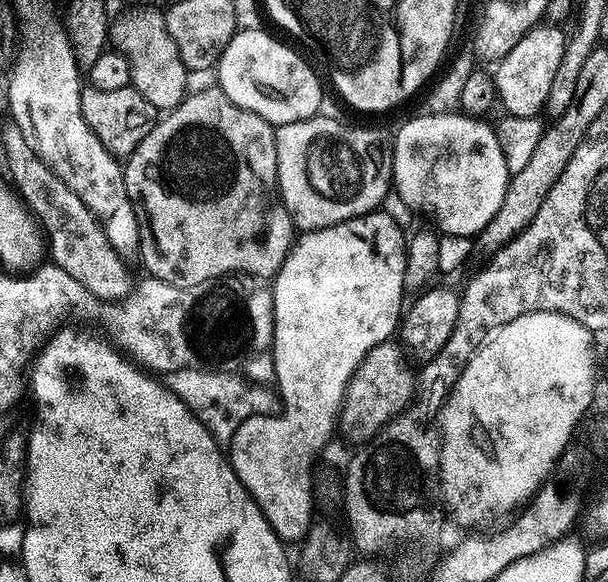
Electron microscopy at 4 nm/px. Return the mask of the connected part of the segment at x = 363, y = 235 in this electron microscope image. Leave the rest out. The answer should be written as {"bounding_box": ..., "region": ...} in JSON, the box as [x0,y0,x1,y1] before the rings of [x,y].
{"bounding_box":[229,211,407,543],"region":[[[376,211],[366,213],[363,217],[354,217],[348,221],[342,221],[336,225],[330,225],[324,229],[312,229],[304,232],[291,246],[285,263],[273,278],[274,294],[274,342],[273,354],[275,358],[275,380],[274,384],[279,385],[279,393],[283,396],[283,417],[275,421],[275,425],[263,425],[260,429],[251,429],[247,434],[236,436],[229,449],[229,460],[234,467],[235,473],[241,479],[241,483],[249,491],[249,495],[259,505],[259,510],[265,515],[265,519],[273,527],[273,531],[284,543],[302,542],[307,536],[313,524],[311,517],[311,501],[313,502],[313,474],[317,469],[317,462],[320,460],[324,447],[336,436],[339,416],[343,412],[343,399],[347,395],[347,384],[355,374],[355,369],[365,359],[365,355],[373,347],[377,347],[382,341],[392,340],[391,332],[398,330],[401,325],[401,314],[405,309],[405,290],[403,280],[405,279],[407,244],[404,230],[394,221],[388,213]]]}

